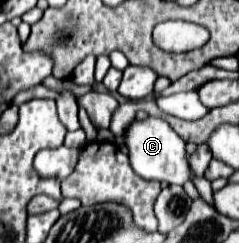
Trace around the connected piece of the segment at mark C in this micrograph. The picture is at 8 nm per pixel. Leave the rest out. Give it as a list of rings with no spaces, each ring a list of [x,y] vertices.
[[[161,118],[133,120],[125,134],[125,146],[129,150],[129,164],[145,180],[157,180],[167,184],[183,184],[189,180],[189,156],[185,152],[185,142],[173,132],[173,128]]]

